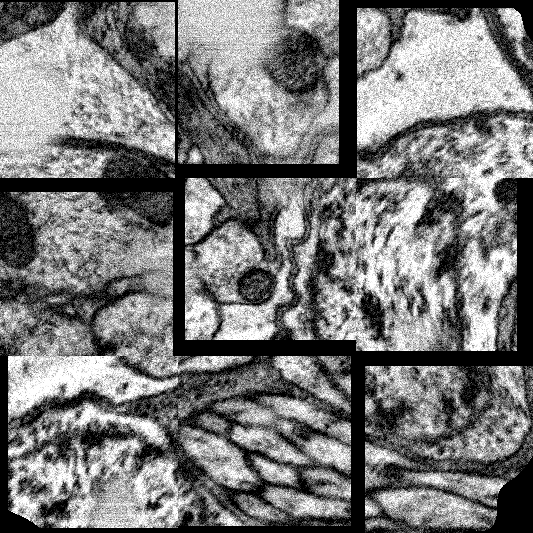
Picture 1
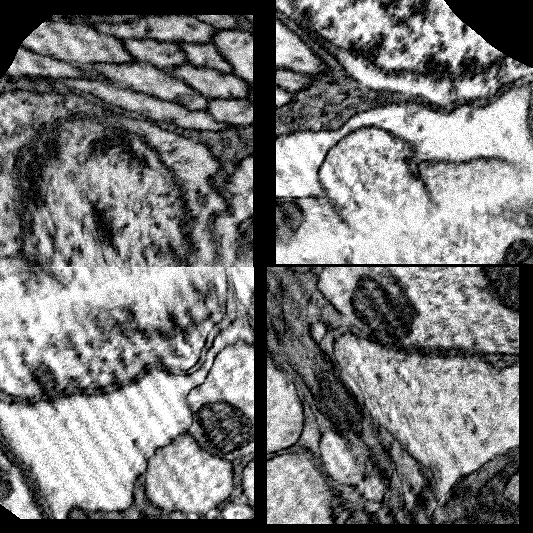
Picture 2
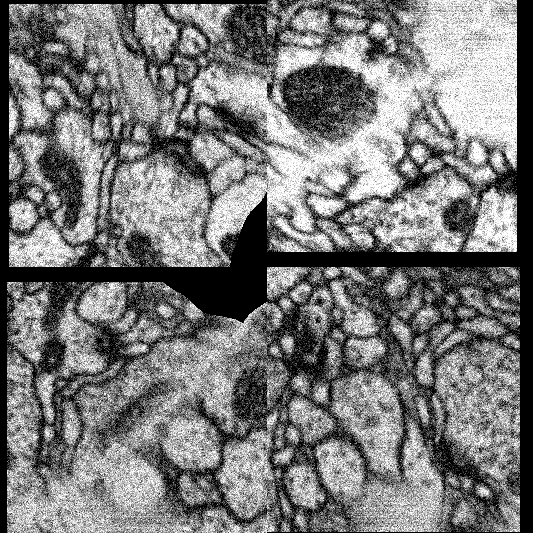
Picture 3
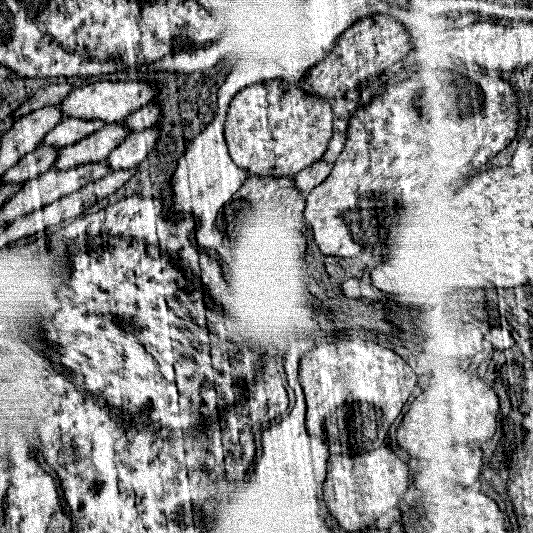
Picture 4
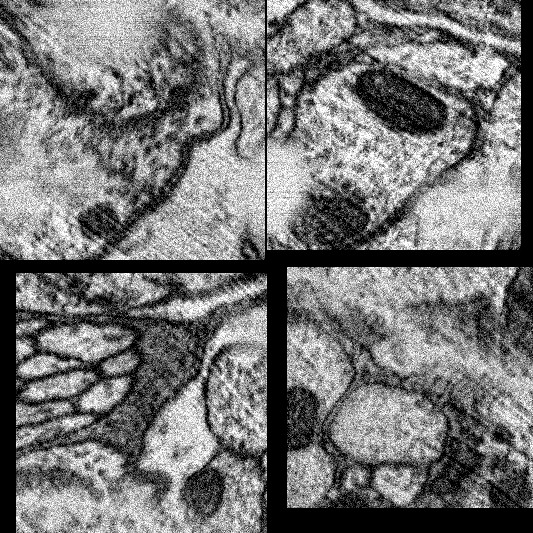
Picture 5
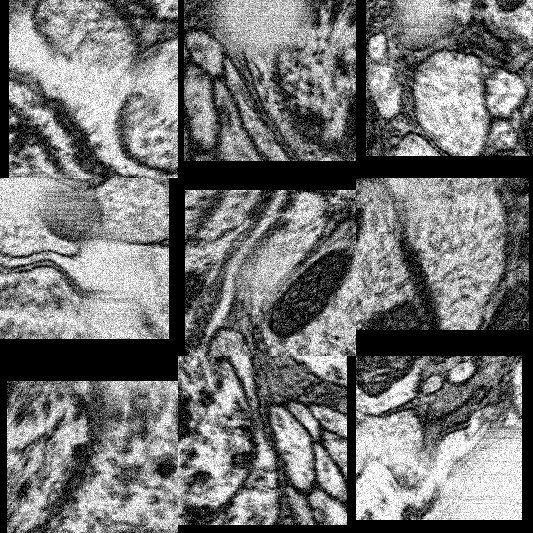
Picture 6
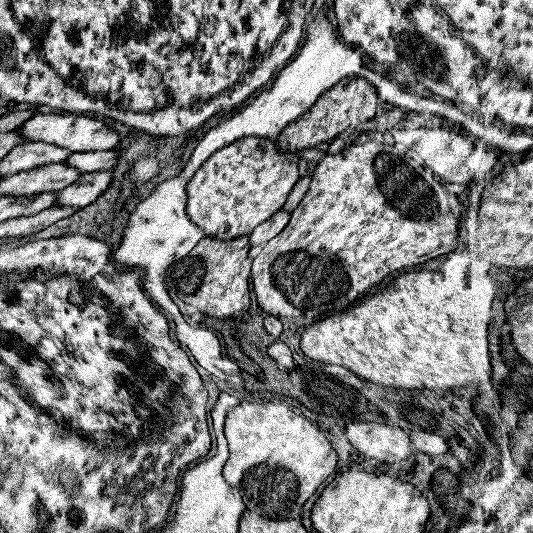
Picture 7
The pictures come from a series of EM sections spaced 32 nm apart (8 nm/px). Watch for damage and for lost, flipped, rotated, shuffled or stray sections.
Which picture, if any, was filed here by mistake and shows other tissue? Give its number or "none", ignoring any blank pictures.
3

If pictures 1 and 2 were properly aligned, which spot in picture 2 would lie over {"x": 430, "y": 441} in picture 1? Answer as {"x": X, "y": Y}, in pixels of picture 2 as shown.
{"x": 75, "y": 112}

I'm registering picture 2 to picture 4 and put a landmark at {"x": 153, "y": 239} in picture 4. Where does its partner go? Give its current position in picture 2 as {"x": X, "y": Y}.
{"x": 184, "y": 189}

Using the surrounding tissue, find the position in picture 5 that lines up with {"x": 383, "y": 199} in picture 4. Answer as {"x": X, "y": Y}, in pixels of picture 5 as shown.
{"x": 338, "y": 191}

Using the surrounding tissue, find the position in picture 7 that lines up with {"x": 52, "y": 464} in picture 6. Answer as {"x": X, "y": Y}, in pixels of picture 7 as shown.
{"x": 76, "y": 409}

